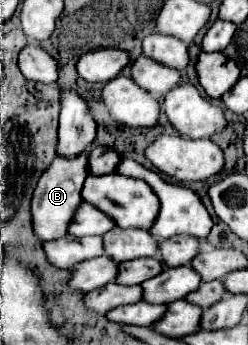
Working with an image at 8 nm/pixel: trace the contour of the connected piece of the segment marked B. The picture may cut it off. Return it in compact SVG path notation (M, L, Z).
M87 152L79 154L79 158L55 156L51 166L43 172L43 176L39 178L39 184L33 192L33 202L31 202L33 230L41 242L67 236L67 226L71 224L75 210L83 204L83 198L79 198L79 190L83 190L83 182L87 176L89 176L87 174Z

